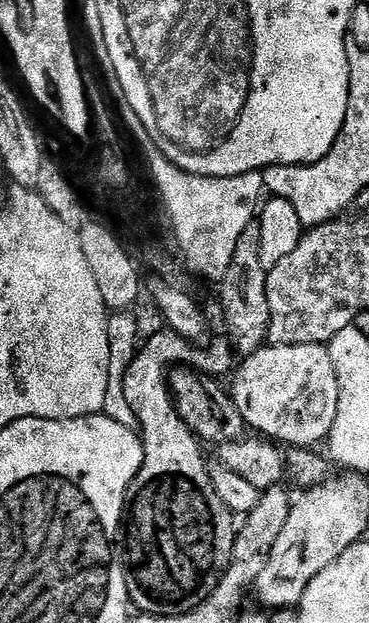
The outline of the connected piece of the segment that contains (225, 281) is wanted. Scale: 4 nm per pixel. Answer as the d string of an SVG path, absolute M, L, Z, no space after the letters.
M251 224L244 228L244 236L236 244L232 264L222 277L222 318L226 321L228 341L239 355L255 354L259 348L267 345L270 337L270 309L268 308L268 288L266 276L268 271L260 264L260 228Z

